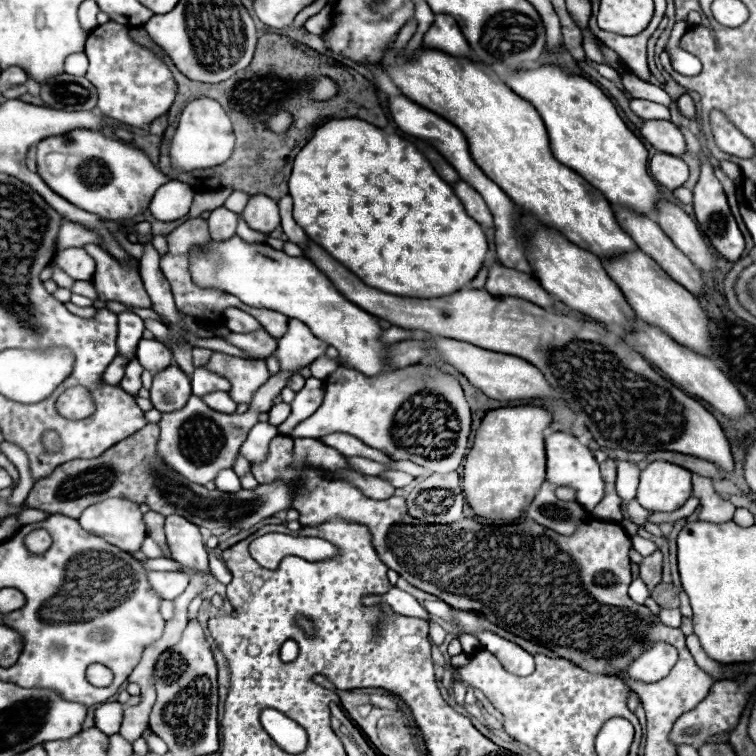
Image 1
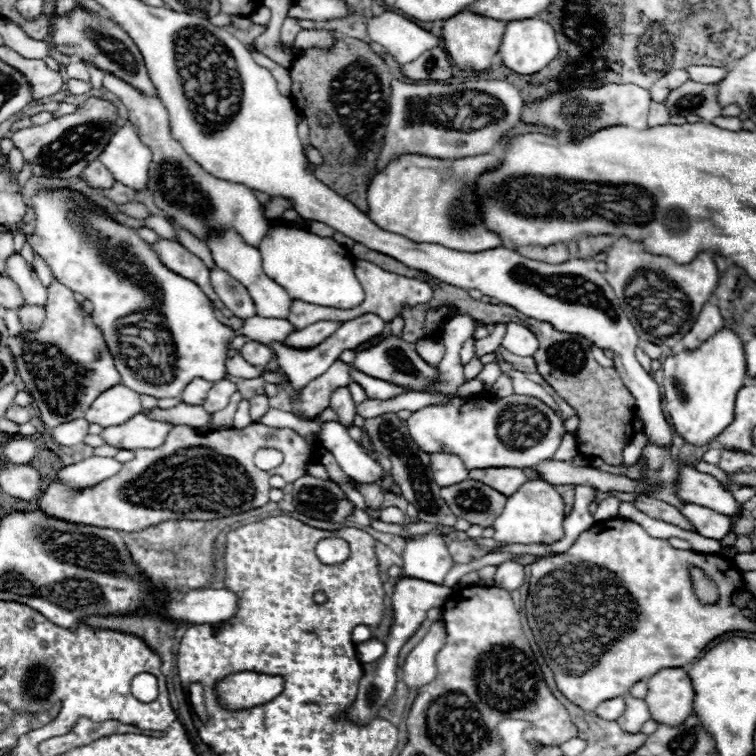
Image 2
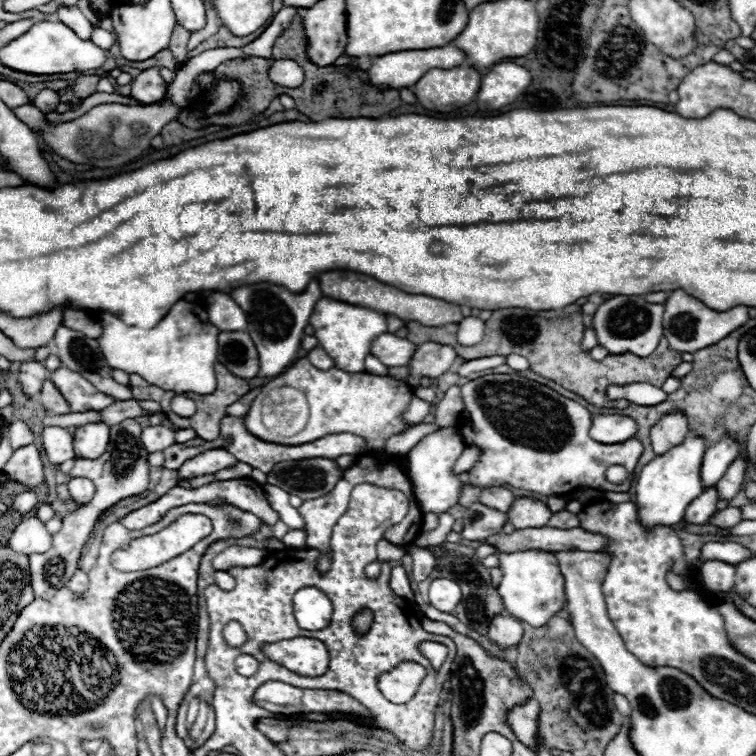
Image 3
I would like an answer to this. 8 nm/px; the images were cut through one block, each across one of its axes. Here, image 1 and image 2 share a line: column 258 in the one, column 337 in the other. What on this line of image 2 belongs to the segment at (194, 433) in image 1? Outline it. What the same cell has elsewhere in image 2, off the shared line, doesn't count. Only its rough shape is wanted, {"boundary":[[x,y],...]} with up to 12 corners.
{"boundary":[[346,386],[332,392],[330,408],[344,426],[352,424],[356,406]]}

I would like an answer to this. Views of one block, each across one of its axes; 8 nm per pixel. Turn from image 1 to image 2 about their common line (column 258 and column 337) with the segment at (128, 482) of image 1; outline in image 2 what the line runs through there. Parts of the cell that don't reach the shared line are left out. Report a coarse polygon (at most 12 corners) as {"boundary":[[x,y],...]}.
{"boundary":[[308,474],[292,484],[296,512],[340,522],[354,504],[336,482]]}

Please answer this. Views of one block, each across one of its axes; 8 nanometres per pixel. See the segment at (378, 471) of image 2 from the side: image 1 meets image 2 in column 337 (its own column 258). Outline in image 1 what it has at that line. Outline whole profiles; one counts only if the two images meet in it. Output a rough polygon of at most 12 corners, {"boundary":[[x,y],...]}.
{"boundary":[[258,422],[250,430],[242,452],[250,462],[266,456],[278,428]]}

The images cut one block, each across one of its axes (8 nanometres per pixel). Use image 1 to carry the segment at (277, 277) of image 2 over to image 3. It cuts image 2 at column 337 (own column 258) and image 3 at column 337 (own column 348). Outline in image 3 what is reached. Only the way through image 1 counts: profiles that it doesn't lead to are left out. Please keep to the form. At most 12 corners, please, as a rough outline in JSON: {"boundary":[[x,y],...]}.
{"boundary":[[322,298],[310,324],[334,366],[364,372],[384,314]]}

